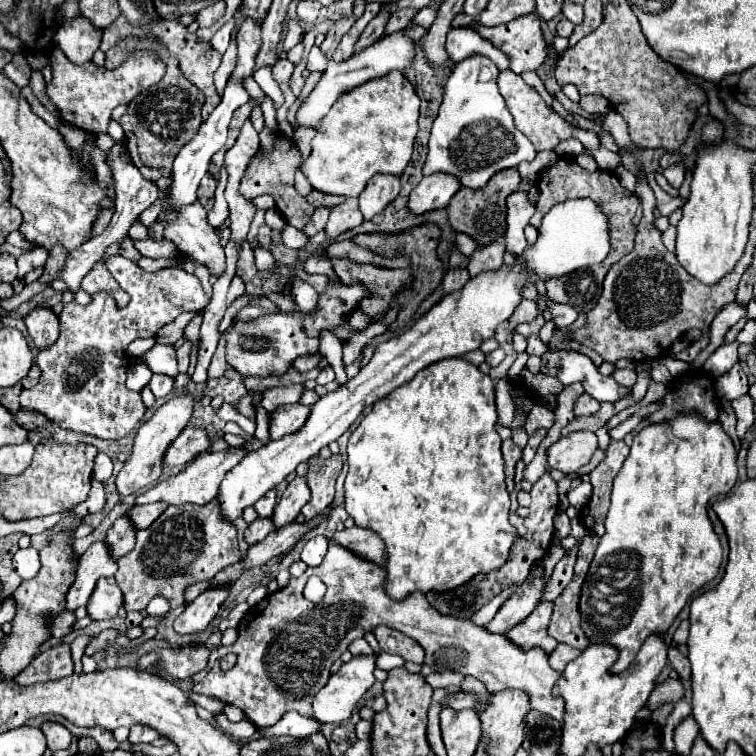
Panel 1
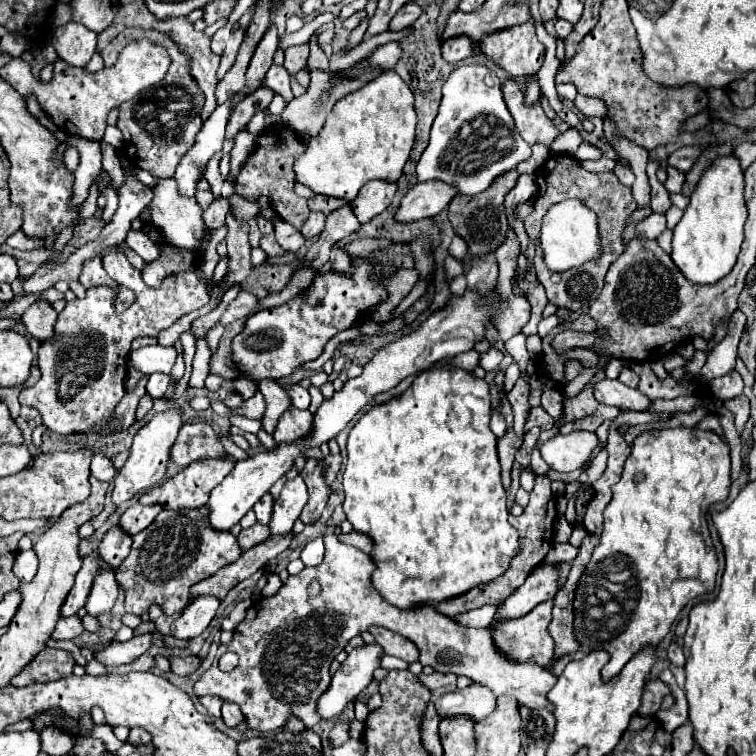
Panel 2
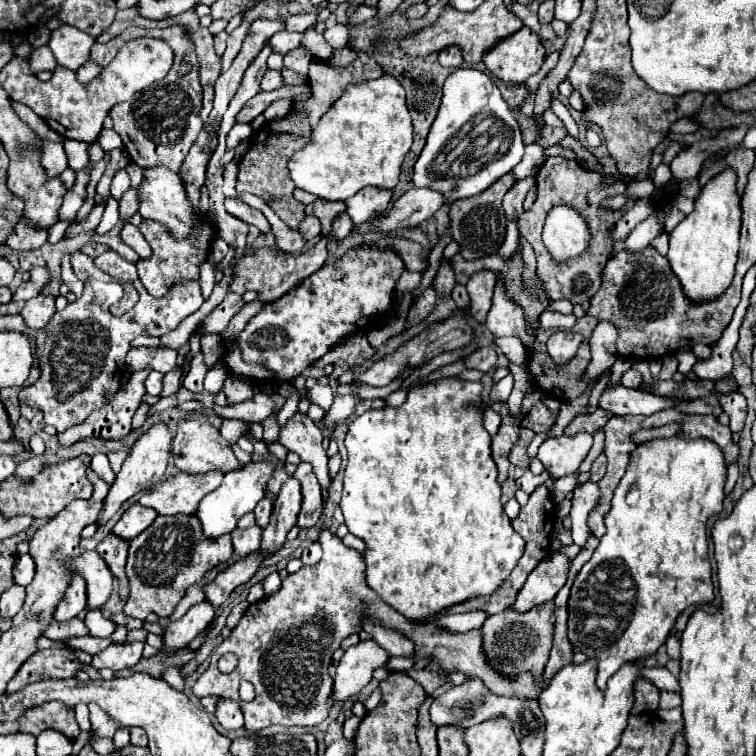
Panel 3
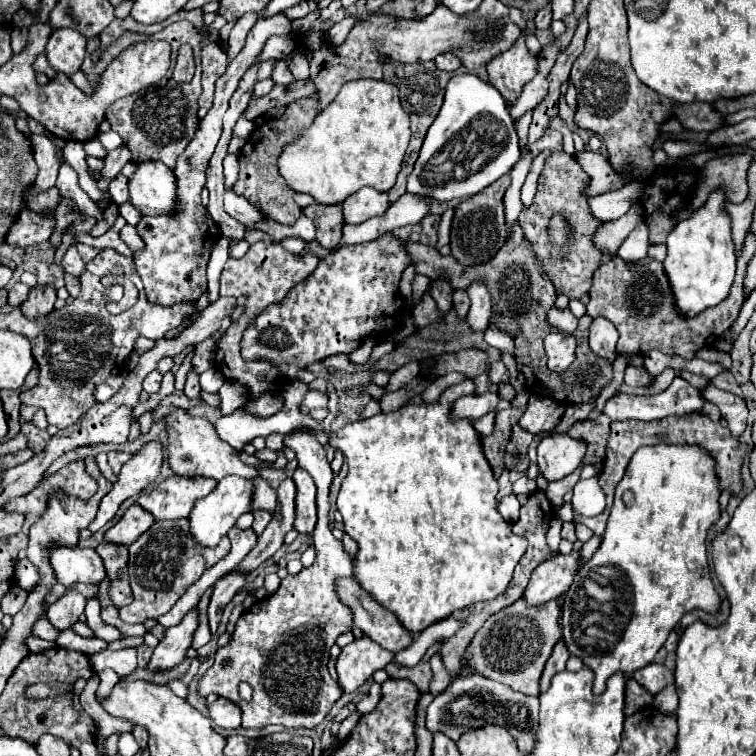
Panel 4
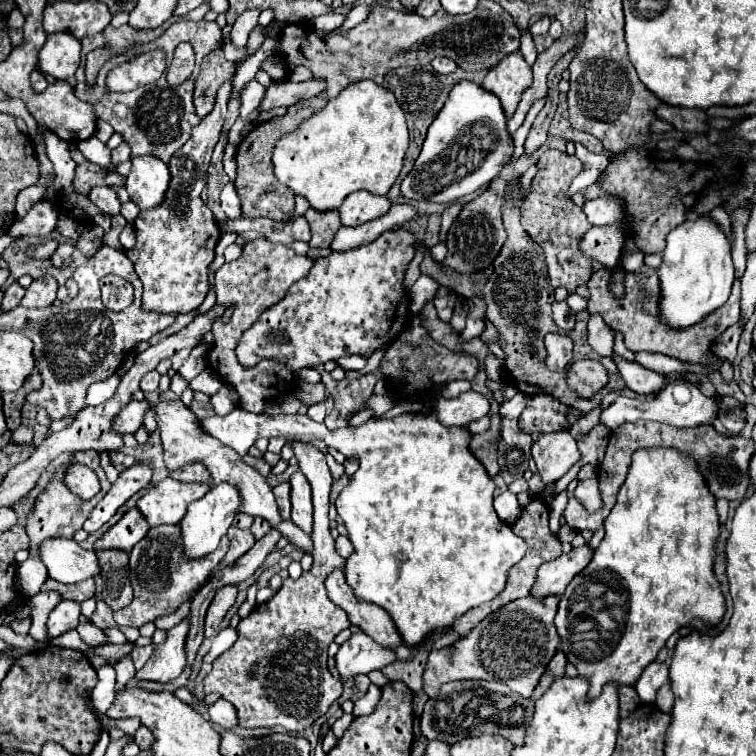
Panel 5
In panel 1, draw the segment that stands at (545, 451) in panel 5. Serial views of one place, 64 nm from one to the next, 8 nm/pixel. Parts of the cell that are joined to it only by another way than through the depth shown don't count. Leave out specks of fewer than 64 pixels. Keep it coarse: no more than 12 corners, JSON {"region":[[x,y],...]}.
{"region":[[574,432],[548,450],[548,466],[574,474],[598,448],[594,432]]}

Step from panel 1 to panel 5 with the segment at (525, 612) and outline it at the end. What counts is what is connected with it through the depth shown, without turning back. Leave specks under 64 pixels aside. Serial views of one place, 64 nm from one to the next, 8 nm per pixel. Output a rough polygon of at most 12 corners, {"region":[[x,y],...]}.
{"region":[[572,548],[542,564],[532,598],[562,596],[592,550]]}

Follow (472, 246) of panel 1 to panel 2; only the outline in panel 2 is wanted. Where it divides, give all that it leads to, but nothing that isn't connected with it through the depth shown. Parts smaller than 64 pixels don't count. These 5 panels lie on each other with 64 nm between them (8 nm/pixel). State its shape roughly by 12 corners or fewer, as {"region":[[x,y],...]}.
{"region":[[454,236],[448,252],[458,260],[468,258],[468,246]]}

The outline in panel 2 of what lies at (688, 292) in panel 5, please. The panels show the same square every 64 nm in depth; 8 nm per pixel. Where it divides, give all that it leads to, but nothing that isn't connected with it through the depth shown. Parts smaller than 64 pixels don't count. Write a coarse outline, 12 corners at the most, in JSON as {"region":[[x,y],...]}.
{"region":[[712,160],[674,228],[692,282],[734,268],[748,218],[744,170]]}

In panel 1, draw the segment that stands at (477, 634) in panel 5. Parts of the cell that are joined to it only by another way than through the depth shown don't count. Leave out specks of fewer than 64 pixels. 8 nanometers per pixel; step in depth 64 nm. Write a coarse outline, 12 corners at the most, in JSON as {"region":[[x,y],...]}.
{"region":[[552,602],[536,610],[512,630],[512,640],[530,646],[556,648],[548,634]]}

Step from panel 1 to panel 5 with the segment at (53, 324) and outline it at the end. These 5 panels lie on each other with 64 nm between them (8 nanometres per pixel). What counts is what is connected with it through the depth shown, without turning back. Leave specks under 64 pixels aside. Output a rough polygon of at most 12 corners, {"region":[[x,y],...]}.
{"region":[[52,276],[28,286],[20,306],[48,308],[58,284]]}

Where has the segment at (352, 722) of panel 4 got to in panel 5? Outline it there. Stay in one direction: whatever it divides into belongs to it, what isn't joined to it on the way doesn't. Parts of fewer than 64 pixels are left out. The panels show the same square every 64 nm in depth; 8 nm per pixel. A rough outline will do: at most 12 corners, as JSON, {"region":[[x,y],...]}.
{"region":[[344,714],[332,726],[336,738],[342,738],[342,734],[352,724],[354,716]]}

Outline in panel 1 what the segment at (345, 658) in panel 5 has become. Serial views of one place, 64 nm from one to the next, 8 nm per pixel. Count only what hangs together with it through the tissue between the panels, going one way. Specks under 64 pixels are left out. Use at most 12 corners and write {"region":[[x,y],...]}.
{"region":[[354,656],[314,696],[312,716],[348,722],[374,684],[376,656]]}

